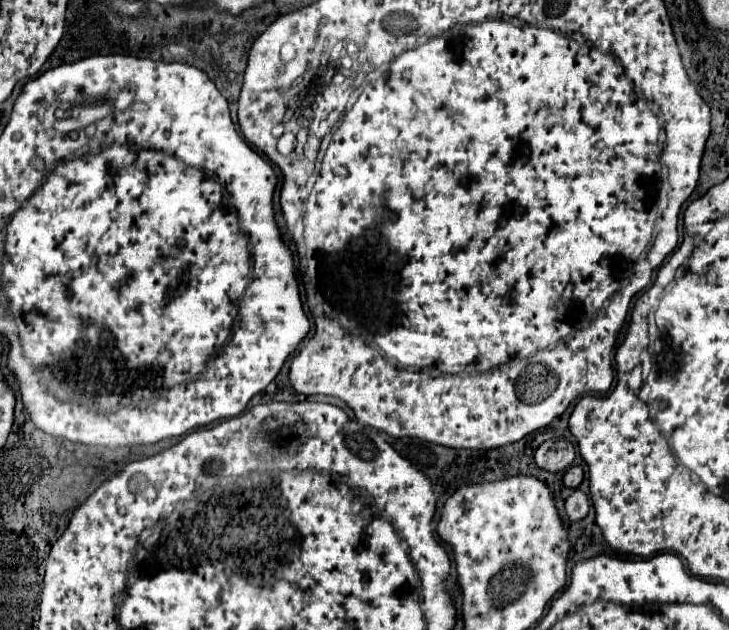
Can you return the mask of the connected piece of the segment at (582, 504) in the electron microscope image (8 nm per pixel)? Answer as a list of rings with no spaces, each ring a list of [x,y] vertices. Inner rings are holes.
[[[575,489],[567,499],[565,499],[565,513],[571,521],[581,521],[585,519],[589,511],[589,501],[587,495],[581,489]]]

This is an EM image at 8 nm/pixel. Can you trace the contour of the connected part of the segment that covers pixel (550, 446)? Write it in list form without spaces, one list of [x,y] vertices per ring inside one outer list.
[[[549,439],[535,451],[535,461],[549,473],[559,473],[571,467],[575,459],[575,447],[567,439]]]

